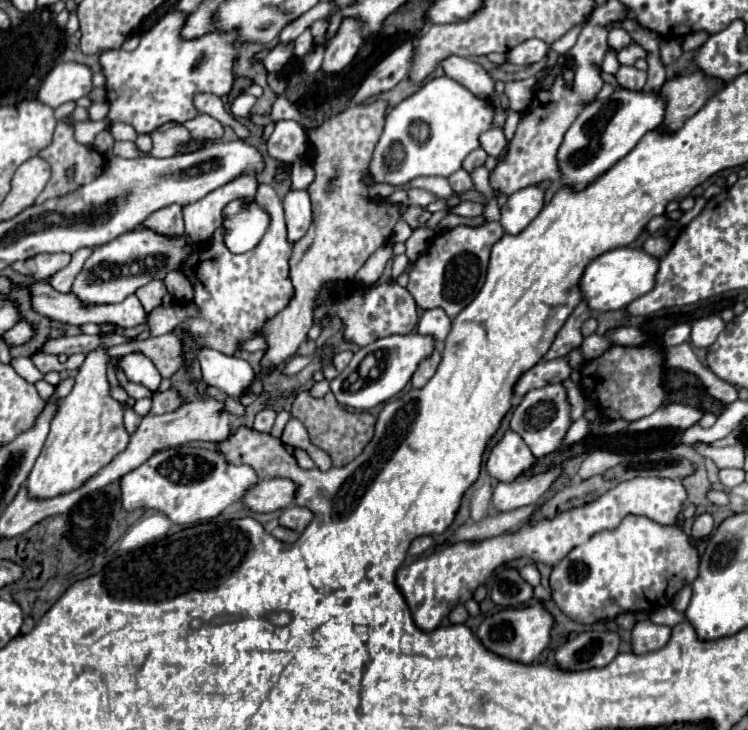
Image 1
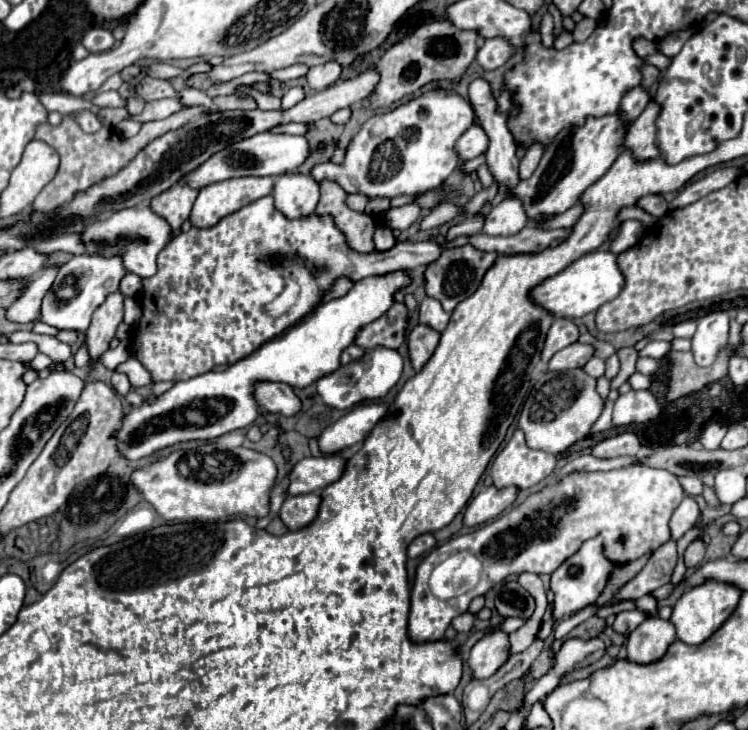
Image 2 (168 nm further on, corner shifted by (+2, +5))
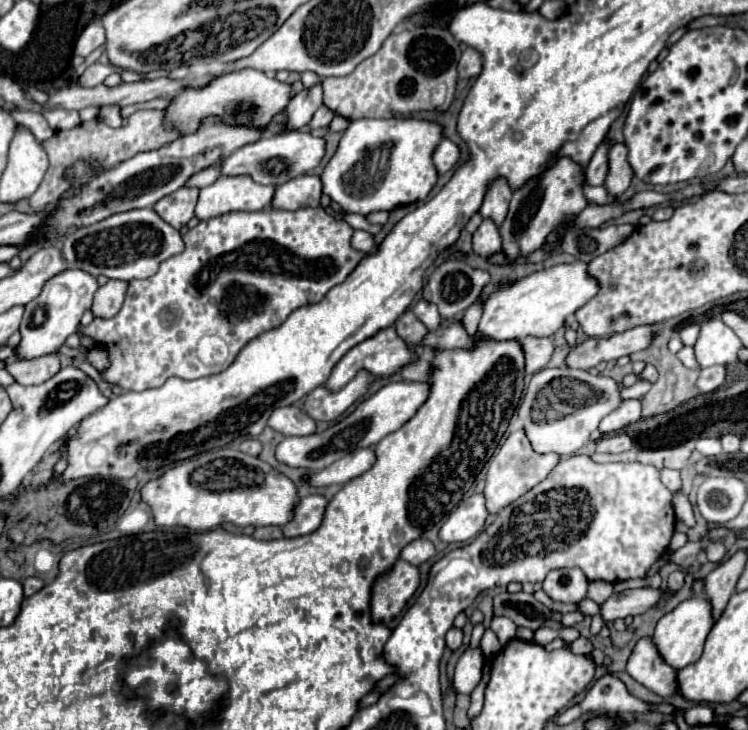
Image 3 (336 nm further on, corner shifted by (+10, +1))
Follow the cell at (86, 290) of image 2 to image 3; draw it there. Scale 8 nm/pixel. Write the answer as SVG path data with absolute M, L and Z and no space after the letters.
M66 270L50 278L42 288L42 294L24 308L24 316L20 322L22 340L14 348L14 356L18 360L34 360L58 352L58 348L66 342L66 338L74 334L76 328L80 326L80 318L92 306L96 290L98 290L96 278L82 270Z

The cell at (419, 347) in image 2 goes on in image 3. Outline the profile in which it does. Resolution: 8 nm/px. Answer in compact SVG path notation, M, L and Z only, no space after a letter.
M406 310L398 320L396 320L396 332L398 336L402 336L418 354L422 354L422 348L420 348L420 340L422 336L428 332L428 328L414 316L412 310Z

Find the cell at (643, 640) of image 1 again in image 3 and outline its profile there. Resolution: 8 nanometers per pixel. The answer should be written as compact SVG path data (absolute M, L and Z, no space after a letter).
M650 638L638 640L626 672L640 684L644 684L648 690L662 698L676 696L678 690L678 680L676 680L676 670L672 670L656 652L654 644Z

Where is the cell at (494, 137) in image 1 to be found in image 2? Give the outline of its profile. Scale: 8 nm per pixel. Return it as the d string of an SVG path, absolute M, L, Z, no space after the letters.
M480 124L470 126L456 142L456 150L462 160L472 160L488 150L488 136L480 128Z

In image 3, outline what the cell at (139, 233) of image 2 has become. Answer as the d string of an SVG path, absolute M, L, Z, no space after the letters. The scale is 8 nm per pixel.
M152 208L112 214L92 226L70 230L62 240L62 254L70 268L126 282L134 278L150 278L158 270L160 262L180 254L182 250L182 234L164 222Z

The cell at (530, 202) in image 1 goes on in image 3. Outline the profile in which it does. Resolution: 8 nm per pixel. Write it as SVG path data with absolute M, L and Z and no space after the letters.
M484 220L472 238L472 254L490 258L502 246L502 238L498 236L498 226L492 220Z

